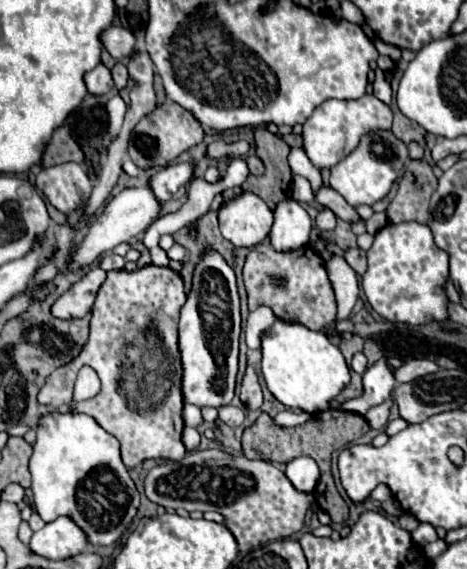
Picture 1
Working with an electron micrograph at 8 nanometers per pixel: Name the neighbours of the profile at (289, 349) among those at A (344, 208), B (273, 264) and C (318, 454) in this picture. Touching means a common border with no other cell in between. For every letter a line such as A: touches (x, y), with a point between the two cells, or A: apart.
A: apart
B: touches (302, 324)
C: touches (320, 410)

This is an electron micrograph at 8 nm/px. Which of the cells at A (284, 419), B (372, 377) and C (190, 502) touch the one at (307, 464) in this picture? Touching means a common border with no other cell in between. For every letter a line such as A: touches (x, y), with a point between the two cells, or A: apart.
A: apart
B: apart
C: touches (293, 484)

